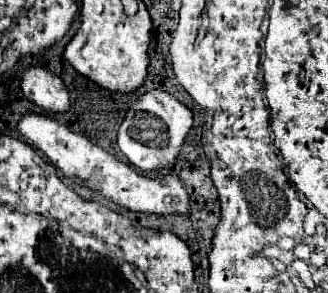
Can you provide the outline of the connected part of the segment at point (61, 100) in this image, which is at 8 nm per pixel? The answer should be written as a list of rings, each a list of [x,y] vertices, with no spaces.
[[[28,66],[20,74],[20,90],[30,102],[42,106],[44,110],[66,112],[70,106],[64,82],[46,66]]]

